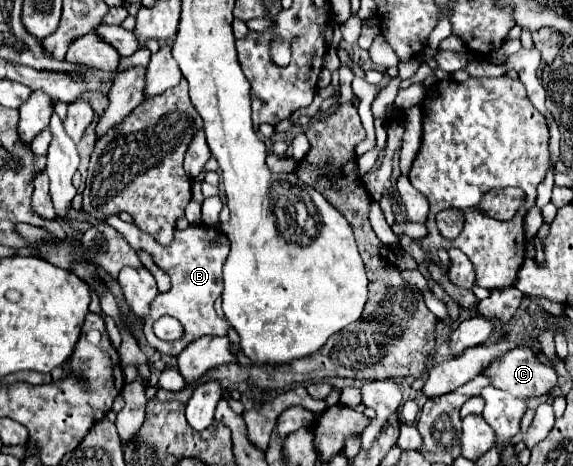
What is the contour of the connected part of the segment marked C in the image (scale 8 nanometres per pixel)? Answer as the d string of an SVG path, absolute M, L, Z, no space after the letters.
M517 346L501 362L493 362L485 376L491 378L491 386L525 400L541 398L557 384L555 368L527 346Z

